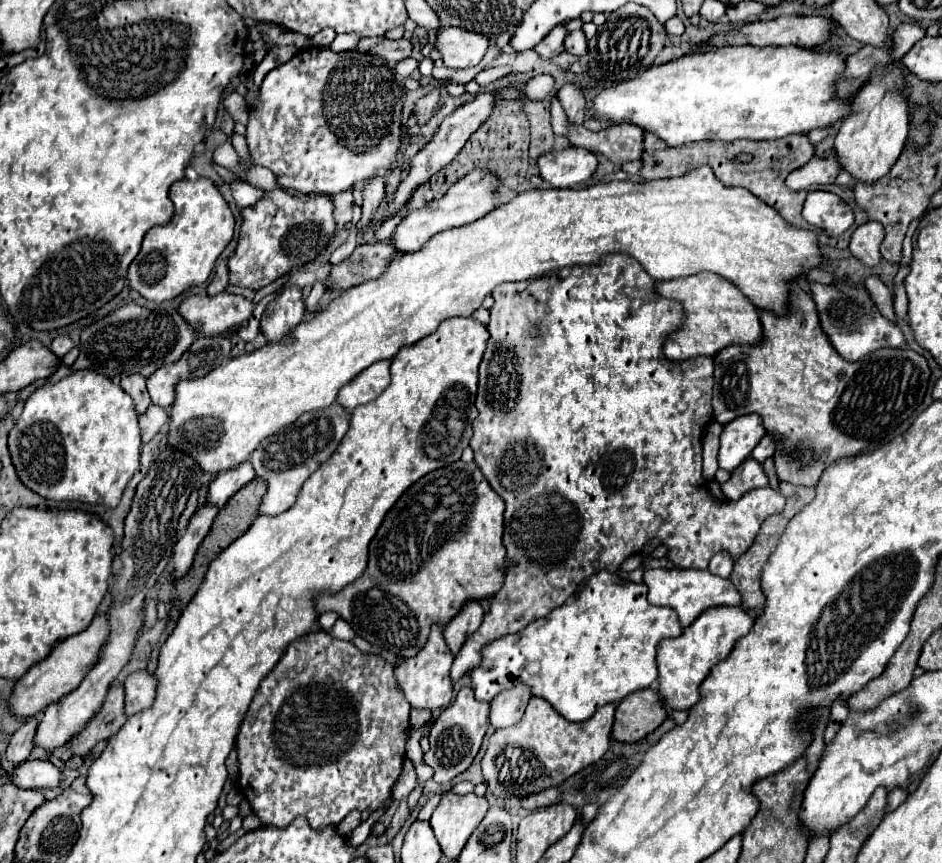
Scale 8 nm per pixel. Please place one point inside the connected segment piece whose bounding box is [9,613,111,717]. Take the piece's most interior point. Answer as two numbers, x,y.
69,662

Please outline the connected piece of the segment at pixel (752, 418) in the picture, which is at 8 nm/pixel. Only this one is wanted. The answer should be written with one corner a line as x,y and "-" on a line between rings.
743,415
733,419
723,427
721,447
719,447
719,467
733,471
739,467
755,449
759,439
765,435
763,421
759,415

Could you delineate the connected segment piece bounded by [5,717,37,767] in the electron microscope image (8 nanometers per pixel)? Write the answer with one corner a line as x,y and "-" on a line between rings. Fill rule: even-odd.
29,719
23,727
19,727
11,741
9,741
9,747
5,751
5,759
17,767
19,763
25,763
33,751
33,735
35,735
35,729
37,729
37,719

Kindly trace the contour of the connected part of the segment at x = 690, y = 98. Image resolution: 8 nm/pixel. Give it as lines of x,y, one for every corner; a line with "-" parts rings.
727,45
715,51
705,51
705,53
693,53
693,55
683,55
675,61
663,63
663,65
651,65
649,69
637,73
635,79
629,81
621,81
617,85
611,87
603,87
599,89
599,93
595,95
593,103
591,103
591,111
595,113
595,119
599,121
607,121
609,125
619,125
619,123
631,123
641,127
647,133
657,135
659,139
663,139
667,145
679,147
683,143
689,141
735,141
735,139
755,139
755,141
763,141
763,139
779,139
791,133
809,133
811,129
817,127
827,127
833,125
837,119
847,117
851,111
851,99
845,103
833,101
835,95
835,81
839,79
839,75
843,75
843,57
839,57
835,51
809,51
809,49
799,49
795,45
789,47
755,47
755,45

